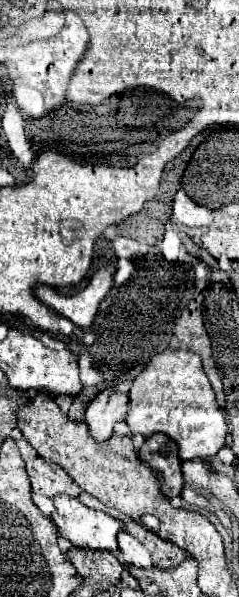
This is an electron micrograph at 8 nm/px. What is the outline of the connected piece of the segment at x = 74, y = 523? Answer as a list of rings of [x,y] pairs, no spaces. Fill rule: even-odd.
[[[57,495],[53,503],[57,507],[53,513],[53,523],[57,525],[59,535],[69,539],[75,547],[101,551],[119,549],[117,535],[125,531],[121,521],[103,511],[83,507],[83,503],[69,495]]]

